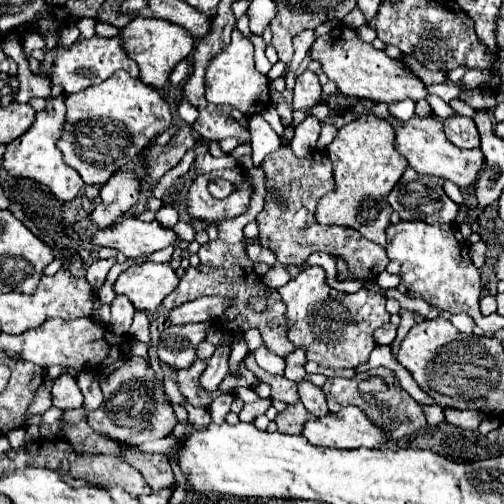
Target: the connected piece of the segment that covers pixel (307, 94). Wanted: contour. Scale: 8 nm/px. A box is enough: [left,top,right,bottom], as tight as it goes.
[292,69,322,109]

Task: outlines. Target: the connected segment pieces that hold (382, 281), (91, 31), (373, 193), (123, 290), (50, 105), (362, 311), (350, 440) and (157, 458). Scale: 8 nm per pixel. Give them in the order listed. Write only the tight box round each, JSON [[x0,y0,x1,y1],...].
[[376,271,400,289],[77,18,97,39],[316,115,408,247],[114,263,178,311],[4,95,84,201],[278,267,390,367],[302,405,400,449],[122,453,176,491]]

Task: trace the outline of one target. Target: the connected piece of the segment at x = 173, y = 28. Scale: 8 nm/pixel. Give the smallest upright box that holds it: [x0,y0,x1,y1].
[120,17,194,87]

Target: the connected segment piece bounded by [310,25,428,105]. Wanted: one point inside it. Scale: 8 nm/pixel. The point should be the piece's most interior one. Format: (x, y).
(359, 70)

